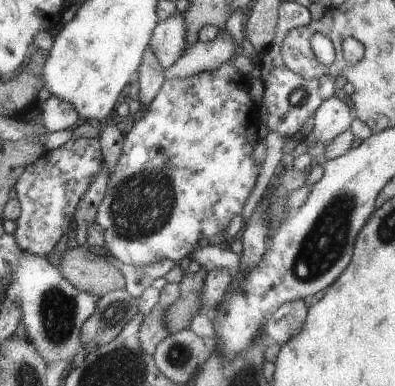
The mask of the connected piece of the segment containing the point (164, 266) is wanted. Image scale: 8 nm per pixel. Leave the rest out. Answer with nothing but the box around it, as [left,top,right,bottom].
[119,259,177,299]

